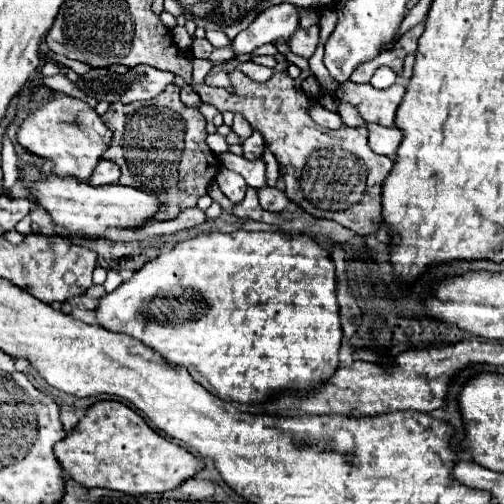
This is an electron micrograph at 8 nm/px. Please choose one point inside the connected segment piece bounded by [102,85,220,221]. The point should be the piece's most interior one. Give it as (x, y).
(158, 150)

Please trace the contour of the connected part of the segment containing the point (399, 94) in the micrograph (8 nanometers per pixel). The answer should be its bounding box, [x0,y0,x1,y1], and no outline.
[336,81,406,127]

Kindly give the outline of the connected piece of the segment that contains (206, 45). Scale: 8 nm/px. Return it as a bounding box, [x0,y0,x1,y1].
[191,39,214,59]

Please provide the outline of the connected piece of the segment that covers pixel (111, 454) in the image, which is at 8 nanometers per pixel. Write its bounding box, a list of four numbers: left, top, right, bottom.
[54,401,204,495]

